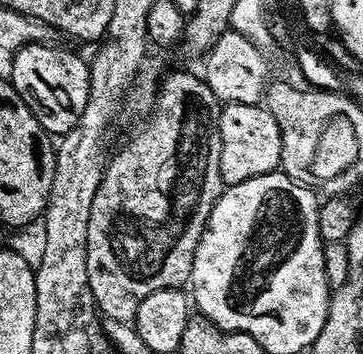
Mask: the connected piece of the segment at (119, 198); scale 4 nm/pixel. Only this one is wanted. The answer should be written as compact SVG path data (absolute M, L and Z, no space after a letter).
M176 71L164 79L160 92L156 95L156 104L152 107L152 116L144 123L144 128L132 139L132 144L125 151L111 156L104 168L104 175L100 179L98 189L94 193L94 201L90 205L90 221L86 229L86 273L90 281L90 293L94 297L101 316L113 318L115 321L127 323L130 319L130 303L128 299L142 300L150 293L158 293L162 289L183 288L192 278L194 253L198 249L198 241L202 237L204 228L208 226L208 218L214 205L220 200L224 192L225 183L220 172L220 109L221 102L216 94L209 89L199 74L191 75L188 71Z

